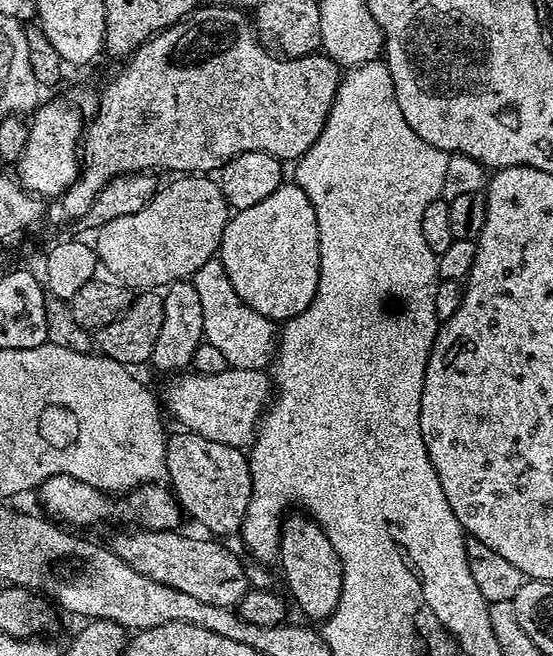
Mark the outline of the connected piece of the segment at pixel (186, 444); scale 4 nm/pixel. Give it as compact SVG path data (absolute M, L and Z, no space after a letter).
M176 430L167 437L166 446L166 480L170 485L181 509L188 512L205 528L205 533L216 538L228 538L231 532L239 533L244 527L246 510L252 497L252 479L248 457L243 451L234 446L226 446L222 442L213 442L210 438L202 438L202 434L194 434L187 430Z

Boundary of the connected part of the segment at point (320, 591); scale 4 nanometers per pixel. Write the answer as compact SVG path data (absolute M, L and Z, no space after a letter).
M304 514L292 515L289 515L280 526L278 565L280 564L281 570L284 571L290 600L292 595L291 603L296 603L300 607L302 615L323 622L342 598L342 562L334 546L330 546L330 538L326 538L326 534L315 520Z

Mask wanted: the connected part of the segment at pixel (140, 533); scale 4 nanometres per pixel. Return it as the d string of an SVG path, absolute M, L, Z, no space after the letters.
M139 526L133 532L120 532L110 541L114 554L133 567L138 574L144 574L156 582L169 584L176 590L190 594L199 601L211 606L230 608L239 605L240 599L248 593L250 581L244 564L227 548L227 543L216 538L195 540L183 536L183 531L169 530L154 532Z

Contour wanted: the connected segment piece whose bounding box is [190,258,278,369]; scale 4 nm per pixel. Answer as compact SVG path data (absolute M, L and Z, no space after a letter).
M218 258L202 262L202 266L198 266L190 279L194 290L198 290L198 299L202 305L204 340L210 346L217 347L233 368L263 369L276 351L278 328L272 317L258 314L246 306L242 298L238 298L238 290L234 290L230 274L226 274L226 266L222 266Z

